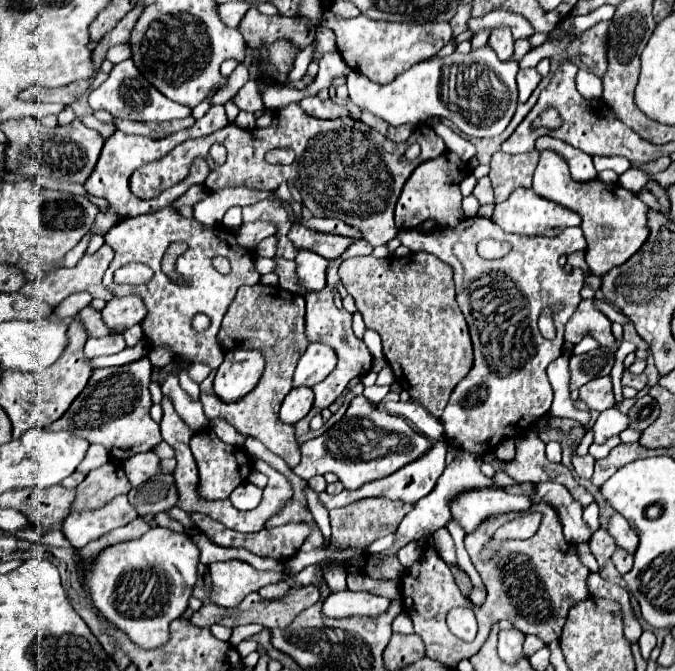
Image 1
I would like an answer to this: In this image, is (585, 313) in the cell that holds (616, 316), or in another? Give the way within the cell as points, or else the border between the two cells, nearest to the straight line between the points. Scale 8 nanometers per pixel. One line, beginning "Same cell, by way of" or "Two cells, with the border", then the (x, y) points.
Two cells, with the border (593, 299), (595, 308), (613, 322)

